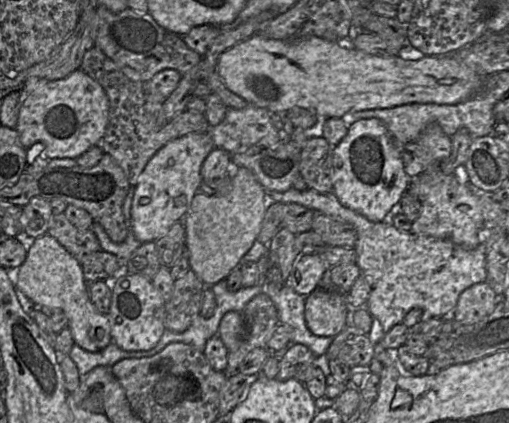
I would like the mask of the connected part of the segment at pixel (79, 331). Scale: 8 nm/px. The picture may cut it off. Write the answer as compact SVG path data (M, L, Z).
M48 233L35 238L19 267L16 288L23 292L40 309L61 309L77 345L89 352L99 352L111 342L111 328L108 315L97 311L91 302L79 261Z

